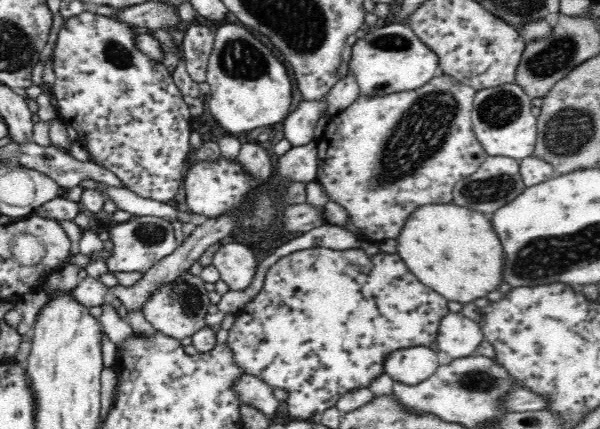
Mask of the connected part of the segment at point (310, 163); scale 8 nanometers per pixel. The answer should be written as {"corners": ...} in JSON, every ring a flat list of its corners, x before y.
{"corners":[[315,139,303,146,292,146,281,155,278,171,294,181,315,181,318,173,318,146]]}

